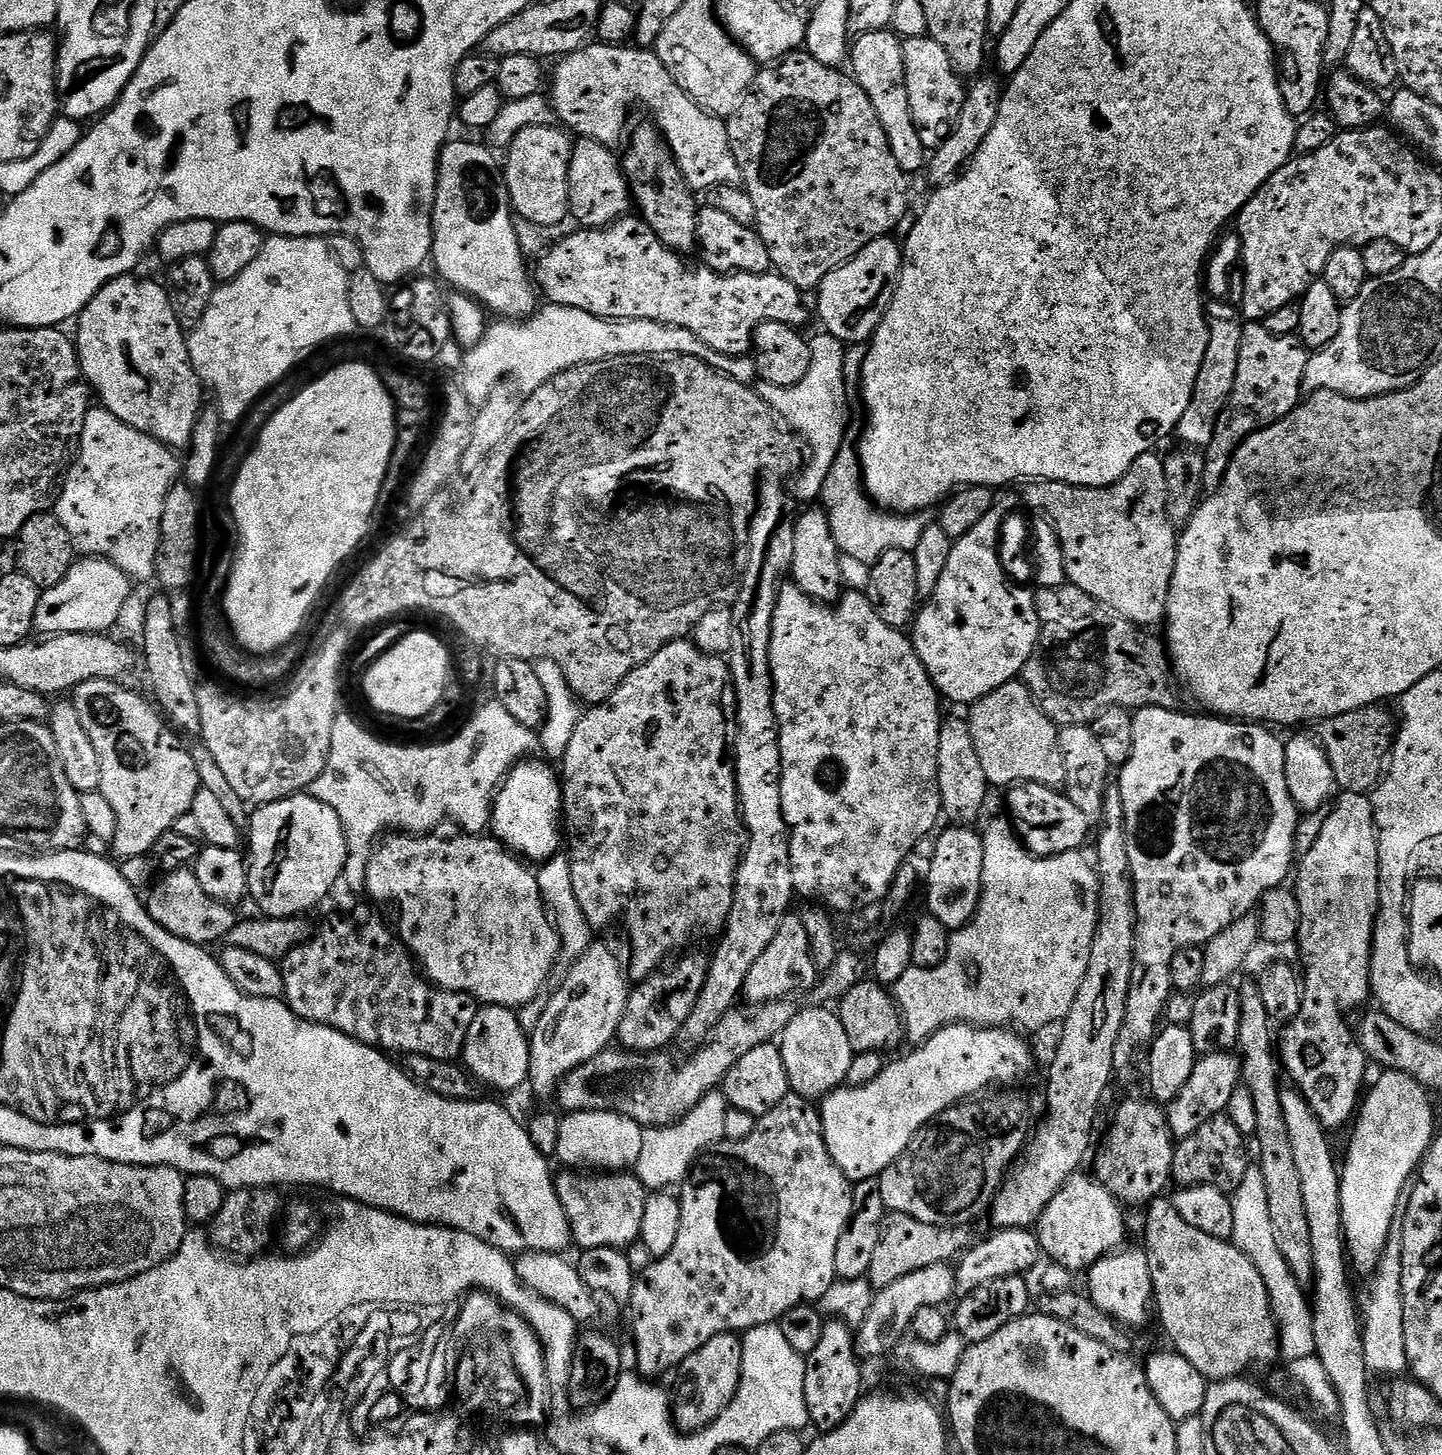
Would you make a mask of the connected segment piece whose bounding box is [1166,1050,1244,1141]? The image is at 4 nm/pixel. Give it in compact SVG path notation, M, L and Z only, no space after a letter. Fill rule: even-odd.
M1235 1051L1201 1055L1194 1066L1194 1074L1190 1074L1190 1082L1186 1082L1186 1086L1182 1086L1182 1091L1178 1093L1178 1098L1167 1105L1168 1124L1173 1137L1177 1141L1190 1138L1190 1134L1202 1130L1210 1118L1227 1113L1230 1098L1234 1098L1234 1090L1241 1087L1243 1074L1241 1057Z

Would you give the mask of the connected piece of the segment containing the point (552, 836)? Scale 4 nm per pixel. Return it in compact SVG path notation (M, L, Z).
M525 759L508 773L494 797L490 828L495 839L514 852L545 862L561 851L560 820L564 810L564 793L561 777L552 773L550 765L536 759Z

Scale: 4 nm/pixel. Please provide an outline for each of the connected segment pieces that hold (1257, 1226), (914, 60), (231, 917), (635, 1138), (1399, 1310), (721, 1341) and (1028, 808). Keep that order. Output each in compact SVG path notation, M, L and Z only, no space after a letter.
M1249 1174L1241 1184L1235 1185L1234 1199L1235 1243L1243 1248L1246 1255L1255 1262L1266 1282L1272 1302L1272 1313L1280 1326L1280 1348L1285 1361L1313 1355L1316 1350L1314 1326L1312 1325L1312 1304L1304 1297L1305 1289L1296 1281L1282 1250L1278 1250L1274 1222L1270 1220L1270 1206L1266 1182L1263 1175Z
M929 35L904 40L903 46L906 80L910 90L910 108L916 124L920 127L920 137L925 148L932 150L949 140L960 124L962 96L961 93L956 93L958 72L943 45Z
M180 866L169 872L172 872L169 876L161 875L155 881L156 889L146 896L146 907L154 922L158 922L158 926L170 934L201 946L213 946L227 938L230 930L234 930L237 913L232 913L235 911L229 905L211 897L191 867Z
M582 1111L565 1115L560 1124L557 1159L570 1166L598 1166L600 1170L617 1172L635 1167L644 1152L646 1132L643 1125L619 1112Z
M1399 1235L1388 1240L1388 1250L1380 1260L1375 1275L1368 1284L1368 1301L1362 1304L1364 1353L1368 1356L1368 1371L1380 1376L1399 1377L1408 1372L1406 1330L1404 1329L1404 1299L1402 1298L1402 1246Z
M734 1332L718 1334L710 1338L706 1346L690 1354L690 1358L686 1358L682 1365L684 1381L680 1389L674 1392L674 1419L677 1425L687 1433L710 1427L739 1394L745 1363L745 1341Z
M1018 784L1007 789L1010 819L1025 848L1036 856L1057 856L1083 849L1088 836L1089 813L1083 812L1071 796L1046 784Z

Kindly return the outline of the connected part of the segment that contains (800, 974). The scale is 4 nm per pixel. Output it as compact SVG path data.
M790 914L784 924L774 934L774 942L766 946L762 958L754 962L750 974L746 974L743 995L749 996L749 1001L758 1004L767 1004L769 1000L782 1000L791 997L800 987L811 990L818 983L818 969L814 958L811 956L811 938L799 915Z

